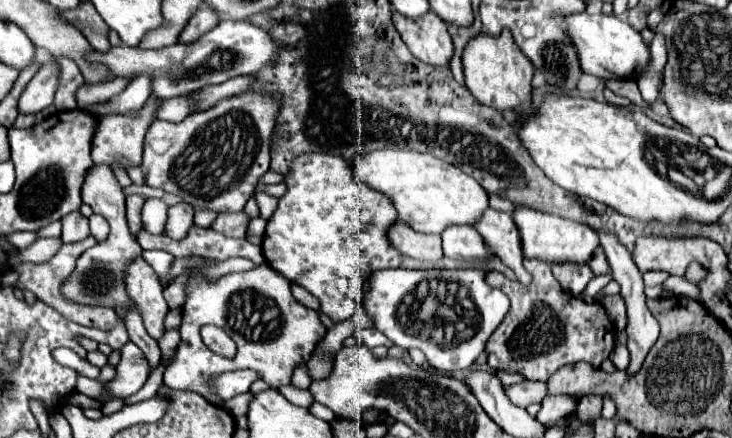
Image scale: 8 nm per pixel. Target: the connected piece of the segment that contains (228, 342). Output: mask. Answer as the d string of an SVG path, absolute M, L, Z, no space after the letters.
M203 326L203 328L201 328L201 338L203 338L203 342L209 346L209 350L215 352L215 354L229 356L229 354L235 354L235 352L237 352L235 342L233 342L221 328Z

